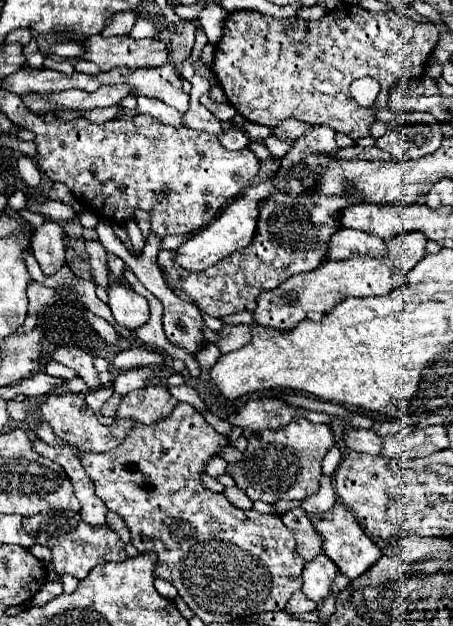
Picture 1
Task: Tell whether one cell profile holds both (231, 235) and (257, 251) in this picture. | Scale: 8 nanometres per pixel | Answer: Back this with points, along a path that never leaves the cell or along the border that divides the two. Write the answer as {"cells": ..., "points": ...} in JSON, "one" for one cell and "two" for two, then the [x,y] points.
{"cells":"two","points":[[221,261],[235,253],[235,251],[244,250],[245,247],[252,243],[253,237],[256,235],[258,219]]}

